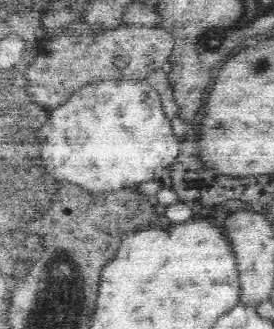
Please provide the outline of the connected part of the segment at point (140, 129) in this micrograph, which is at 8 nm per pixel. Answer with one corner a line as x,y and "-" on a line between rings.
98,79
76,93
64,105
52,111
48,123
40,129
42,165
62,183
71,183
95,195
108,194
142,181
157,180
180,153
180,141
162,111
161,97
145,79

